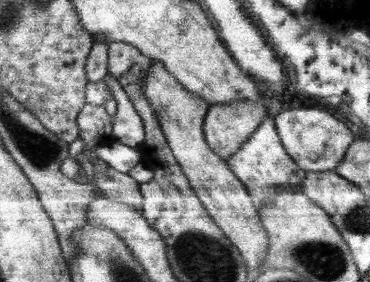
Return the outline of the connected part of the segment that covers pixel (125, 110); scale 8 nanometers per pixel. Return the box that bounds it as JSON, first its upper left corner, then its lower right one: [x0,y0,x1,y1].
[103,73,145,148]

